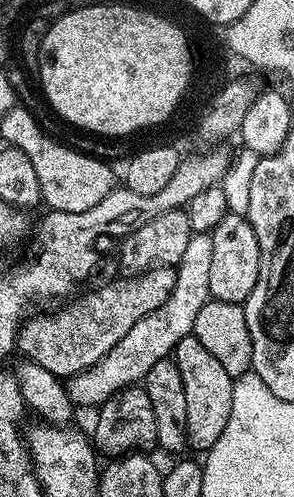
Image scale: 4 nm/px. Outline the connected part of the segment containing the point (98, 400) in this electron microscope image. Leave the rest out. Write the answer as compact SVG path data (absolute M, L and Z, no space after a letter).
M193 234L190 242L186 242L186 250L182 253L180 263L175 265L176 281L162 306L146 318L134 322L134 326L104 355L94 366L86 371L71 377L67 381L68 397L73 405L93 404L99 406L105 404L119 388L126 388L130 384L140 384L144 377L158 361L169 359L176 343L182 338L192 335L194 318L198 318L198 310L206 306L210 298L210 261L214 251L214 242L211 235Z

